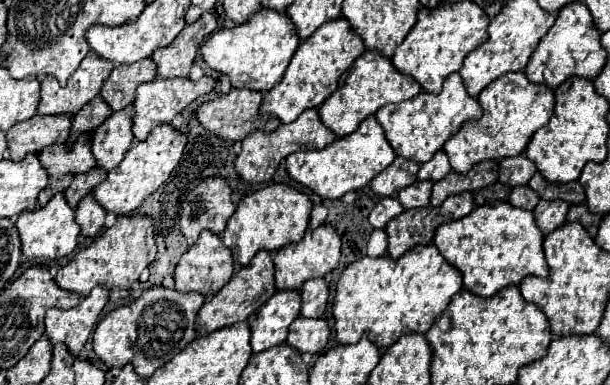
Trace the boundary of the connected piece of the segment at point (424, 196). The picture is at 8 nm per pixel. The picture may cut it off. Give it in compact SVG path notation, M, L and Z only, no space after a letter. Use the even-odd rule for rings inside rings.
M417 180L415 184L407 186L407 190L399 190L399 202L403 204L403 208L421 208L421 206L429 206L431 188L433 188L433 182Z

